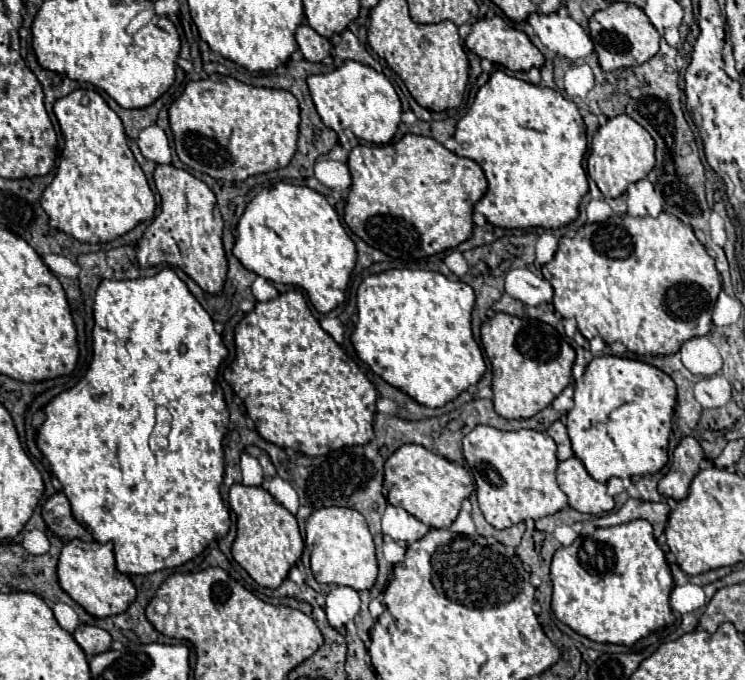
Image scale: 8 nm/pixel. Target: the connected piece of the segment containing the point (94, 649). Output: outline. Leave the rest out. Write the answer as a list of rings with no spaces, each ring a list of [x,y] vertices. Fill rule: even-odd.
[[[80,625],[74,631],[74,639],[88,657],[94,657],[98,653],[108,651],[110,643],[112,643],[112,637],[108,635],[108,631],[94,627],[94,625]]]

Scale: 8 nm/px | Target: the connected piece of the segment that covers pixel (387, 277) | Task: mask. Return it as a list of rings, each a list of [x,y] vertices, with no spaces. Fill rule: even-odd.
[[[422,269],[384,271],[370,275],[358,287],[358,323],[350,339],[358,357],[386,383],[404,391],[424,407],[444,407],[470,385],[476,385],[486,371],[482,351],[470,329],[472,307],[474,291],[462,281],[450,281],[442,273]]]

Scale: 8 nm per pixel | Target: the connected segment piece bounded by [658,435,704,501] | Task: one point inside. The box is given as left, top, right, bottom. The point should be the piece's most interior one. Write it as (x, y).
(687, 456)

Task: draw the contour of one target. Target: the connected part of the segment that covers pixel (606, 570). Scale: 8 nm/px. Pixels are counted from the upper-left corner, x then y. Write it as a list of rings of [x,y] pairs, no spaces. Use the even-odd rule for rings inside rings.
[[[636,519],[630,523],[596,529],[592,535],[580,535],[572,545],[560,547],[554,553],[550,569],[554,593],[552,593],[552,611],[554,615],[572,627],[576,633],[598,641],[598,643],[616,643],[616,645],[634,645],[640,637],[650,635],[656,629],[674,621],[670,609],[670,591],[672,575],[664,559],[664,551],[656,545],[652,535],[652,525],[648,521]]]

